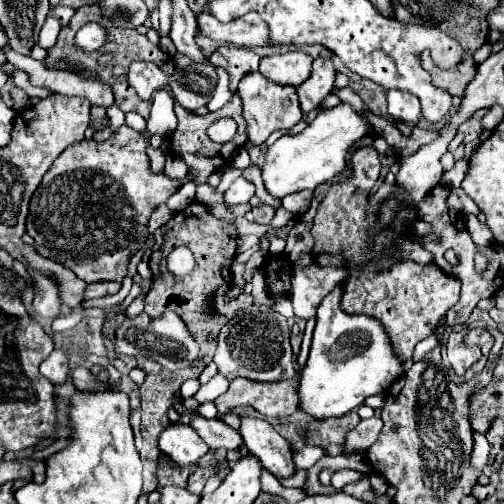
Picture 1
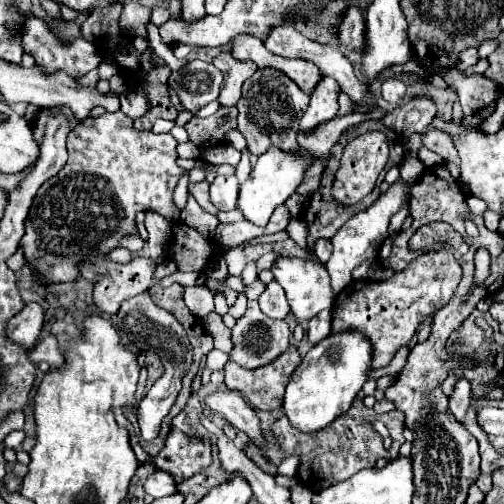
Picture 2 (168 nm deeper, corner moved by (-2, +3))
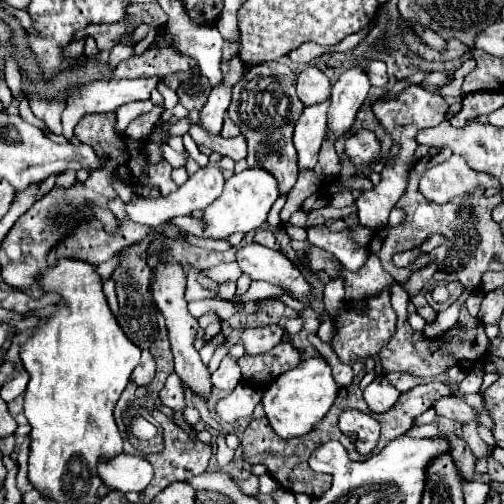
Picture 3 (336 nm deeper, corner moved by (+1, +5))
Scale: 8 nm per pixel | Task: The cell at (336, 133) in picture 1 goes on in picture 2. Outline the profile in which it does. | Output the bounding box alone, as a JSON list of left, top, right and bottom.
[237,146,315,226]

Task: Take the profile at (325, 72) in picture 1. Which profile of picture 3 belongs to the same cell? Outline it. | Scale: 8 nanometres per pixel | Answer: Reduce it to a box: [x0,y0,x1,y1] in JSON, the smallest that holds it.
[294,100,328,170]

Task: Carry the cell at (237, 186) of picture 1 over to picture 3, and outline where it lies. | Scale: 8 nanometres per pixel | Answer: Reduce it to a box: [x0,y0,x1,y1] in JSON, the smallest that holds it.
[126,166,224,228]

